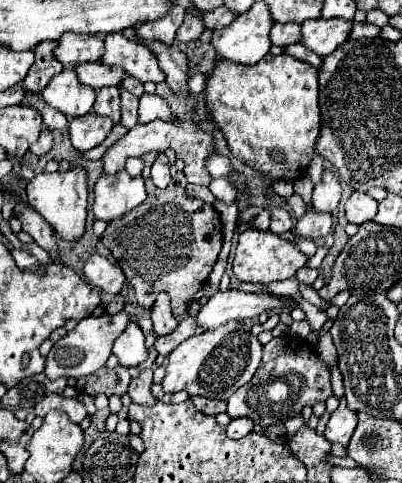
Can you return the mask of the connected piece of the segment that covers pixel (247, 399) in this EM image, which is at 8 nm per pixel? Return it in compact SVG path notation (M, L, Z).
M284 335L274 337L270 343L264 345L264 357L258 371L228 399L226 413L230 417L250 417L254 423L268 427L286 423L290 417L300 415L306 405L314 407L316 403L326 401L330 395L330 373L320 361L314 345L302 337Z

